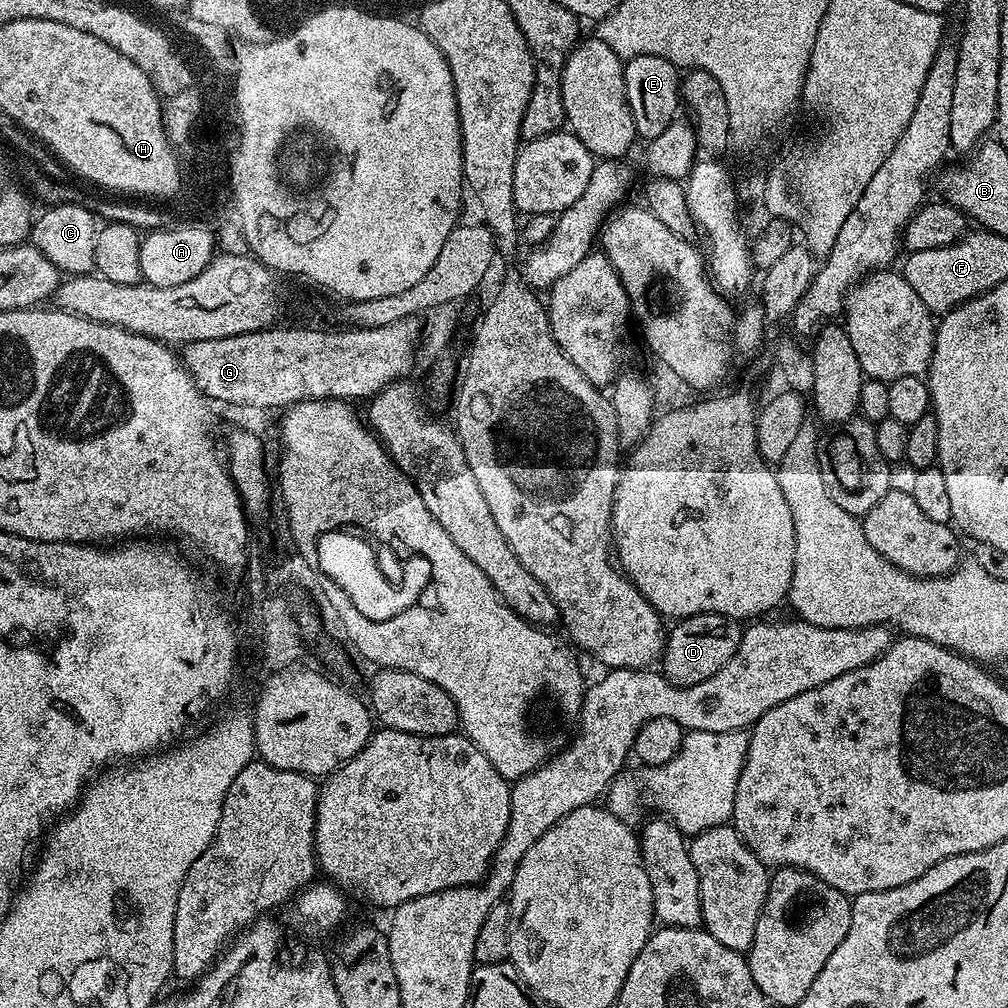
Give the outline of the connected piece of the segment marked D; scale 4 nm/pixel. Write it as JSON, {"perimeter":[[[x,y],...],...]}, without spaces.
{"perimeter":[[[703,612],[697,616],[683,617],[673,623],[667,633],[662,653],[662,675],[674,686],[689,688],[698,686],[698,682],[706,682],[706,678],[714,678],[740,645],[741,625],[730,616],[719,616],[713,612]]]}

